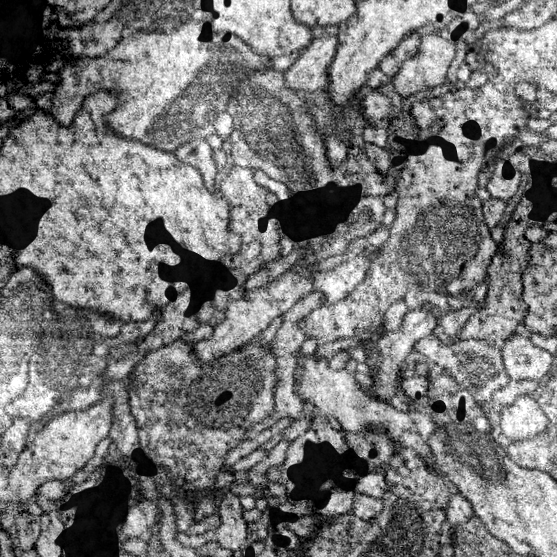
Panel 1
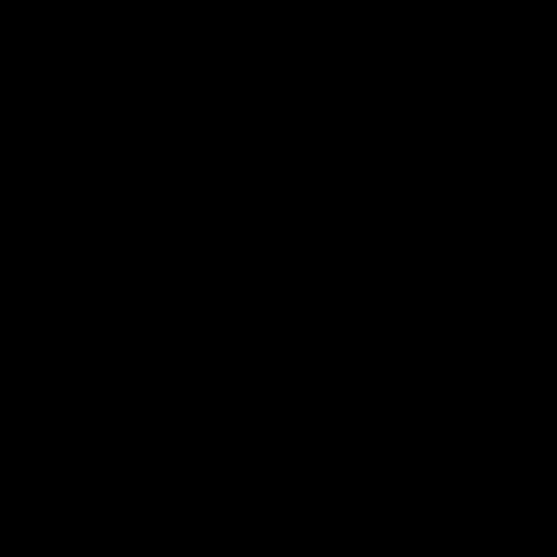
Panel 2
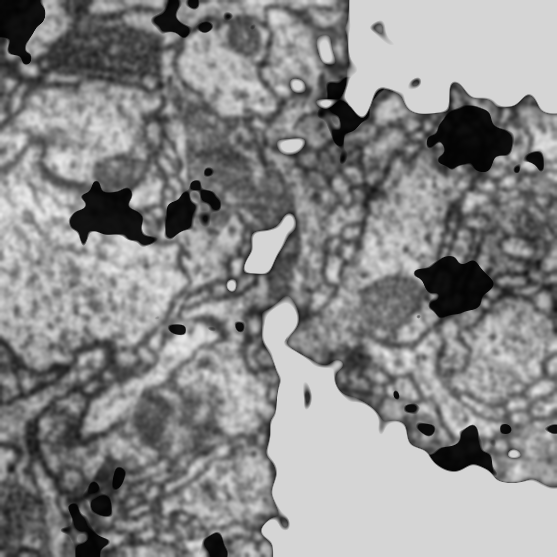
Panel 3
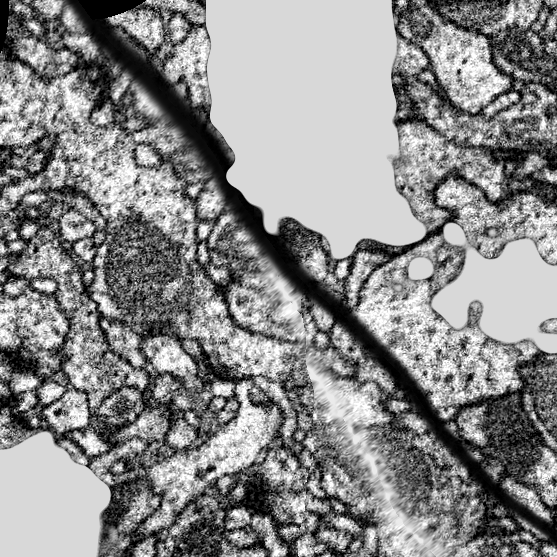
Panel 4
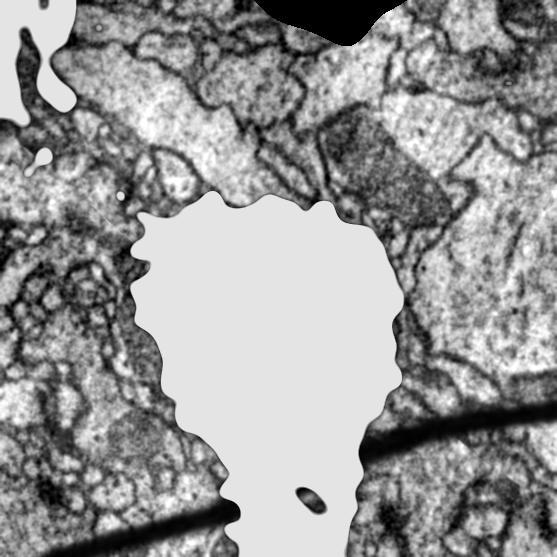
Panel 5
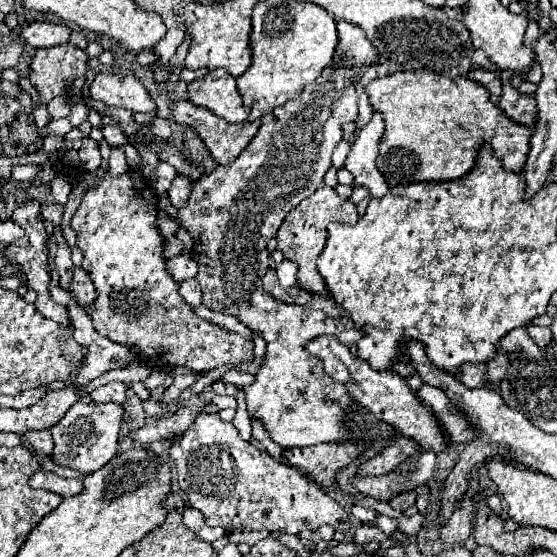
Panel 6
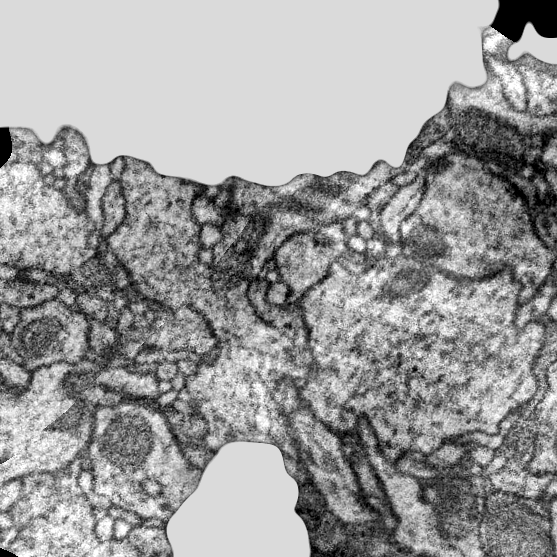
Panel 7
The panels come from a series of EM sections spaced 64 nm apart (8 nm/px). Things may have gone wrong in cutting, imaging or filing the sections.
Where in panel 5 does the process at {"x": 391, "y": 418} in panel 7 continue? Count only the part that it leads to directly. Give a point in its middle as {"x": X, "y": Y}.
{"x": 542, "y": 246}

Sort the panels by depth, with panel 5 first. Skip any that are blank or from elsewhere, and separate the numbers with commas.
5, 4, 1, 3, 6, 7

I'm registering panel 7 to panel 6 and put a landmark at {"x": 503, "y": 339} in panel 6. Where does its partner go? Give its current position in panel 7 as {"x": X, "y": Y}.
{"x": 445, "y": 438}

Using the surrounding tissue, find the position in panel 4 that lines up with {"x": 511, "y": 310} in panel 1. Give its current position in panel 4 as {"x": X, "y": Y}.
{"x": 79, "y": 357}

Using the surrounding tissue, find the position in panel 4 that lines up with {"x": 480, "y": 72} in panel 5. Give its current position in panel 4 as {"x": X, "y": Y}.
{"x": 457, "y": 102}

